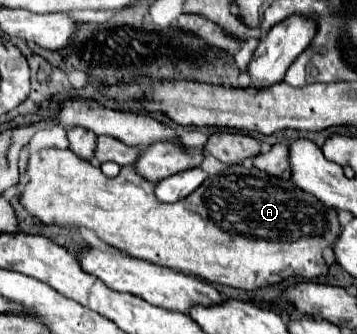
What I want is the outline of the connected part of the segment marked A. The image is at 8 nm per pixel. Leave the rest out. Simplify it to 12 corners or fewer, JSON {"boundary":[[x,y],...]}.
{"boundary":[[27,159],[19,201],[247,291],[325,275],[341,229],[255,167],[171,205],[131,165]]}

